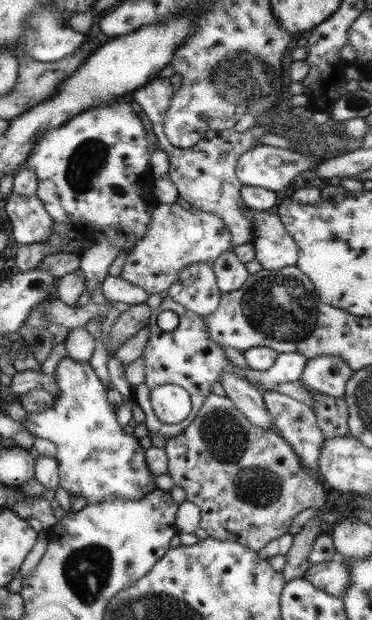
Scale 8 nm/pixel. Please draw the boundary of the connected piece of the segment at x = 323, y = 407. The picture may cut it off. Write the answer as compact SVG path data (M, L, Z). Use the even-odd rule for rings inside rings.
M302 383L301 386L309 392L312 396L312 408L316 418L316 424L318 428L322 431L322 436L324 438L336 438L337 436L347 436L347 406L343 398L330 398L330 396L322 394L321 392L316 392L313 388L310 388L306 383Z

